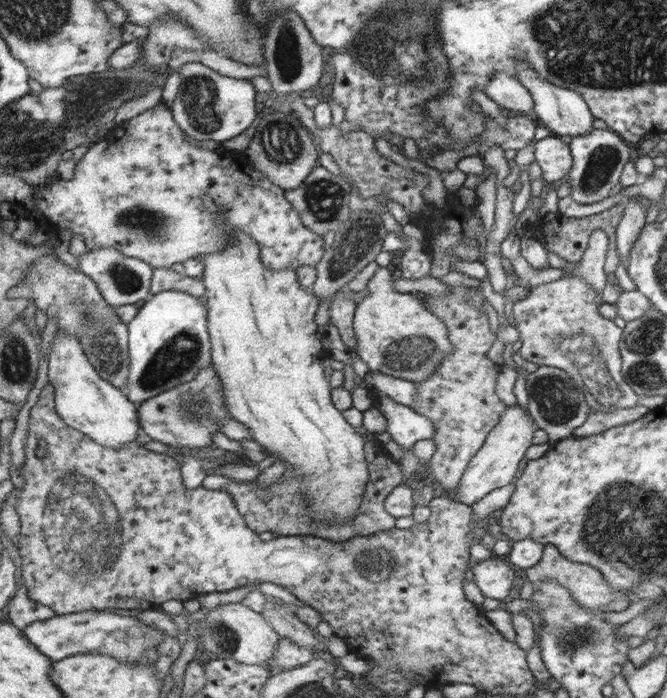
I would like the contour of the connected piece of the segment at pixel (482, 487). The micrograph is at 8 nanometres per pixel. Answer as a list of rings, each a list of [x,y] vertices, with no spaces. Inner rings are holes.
[[[517,403],[507,406],[502,420],[487,433],[485,444],[478,453],[471,458],[465,472],[459,478],[458,486],[450,495],[446,495],[451,501],[457,501],[471,506],[475,501],[481,500],[491,490],[506,486],[509,480],[517,472],[517,464],[521,462],[525,450],[531,446],[531,434],[533,434],[533,422]]]

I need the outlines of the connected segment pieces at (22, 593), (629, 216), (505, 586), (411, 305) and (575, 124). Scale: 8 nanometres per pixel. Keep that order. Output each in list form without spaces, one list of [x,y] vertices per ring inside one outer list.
[[[27,584],[21,585],[8,606],[10,622],[24,631],[37,621],[55,618],[58,614],[51,607],[44,607],[29,598]]]
[[[632,196],[631,201],[624,200],[624,211],[615,232],[616,255],[618,259],[625,262],[629,255],[629,248],[645,225],[644,209],[641,203],[634,201],[634,197],[637,196]]]
[[[490,557],[474,564],[471,568],[474,584],[484,598],[501,601],[511,588],[513,570],[507,568],[505,562]]]
[[[395,264],[378,266],[373,276],[366,282],[366,288],[363,290],[366,295],[355,305],[352,316],[355,338],[358,338],[358,346],[354,348],[353,354],[366,364],[368,370],[376,370],[381,374],[398,376],[414,382],[423,382],[423,379],[434,376],[442,360],[454,352],[455,345],[448,338],[448,330],[442,319],[426,309],[419,295],[399,293],[399,290],[395,290],[397,276]]]
[[[528,60],[519,61],[516,68],[516,79],[530,92],[533,101],[533,111],[537,116],[537,123],[544,126],[549,132],[563,137],[586,135],[592,128],[594,116],[588,110],[586,102],[573,90],[555,86],[554,83],[542,79],[528,63]]]

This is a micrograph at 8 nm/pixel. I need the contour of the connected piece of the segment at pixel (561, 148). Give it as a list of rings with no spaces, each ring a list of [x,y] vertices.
[[[545,137],[534,144],[534,161],[541,171],[542,180],[555,185],[555,180],[563,178],[570,172],[571,158],[565,142],[557,140],[557,137]]]

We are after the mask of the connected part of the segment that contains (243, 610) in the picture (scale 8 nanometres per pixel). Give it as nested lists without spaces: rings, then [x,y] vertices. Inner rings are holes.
[[[227,603],[211,608],[200,631],[200,649],[216,654],[221,659],[235,659],[242,663],[270,665],[276,658],[280,636],[268,619],[241,603]]]

